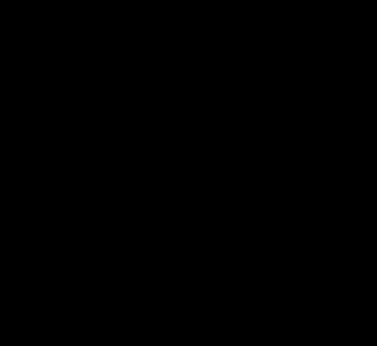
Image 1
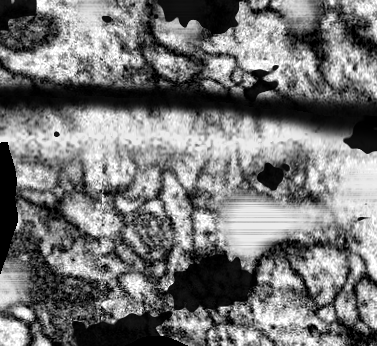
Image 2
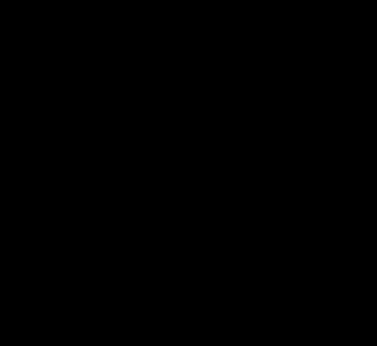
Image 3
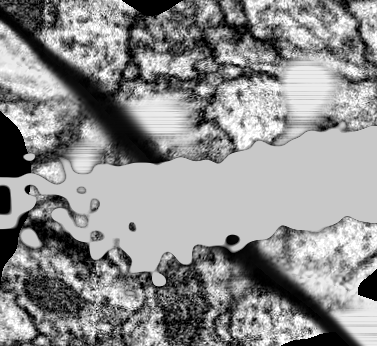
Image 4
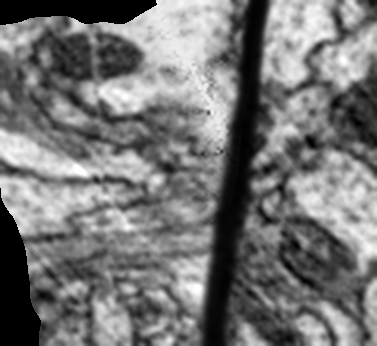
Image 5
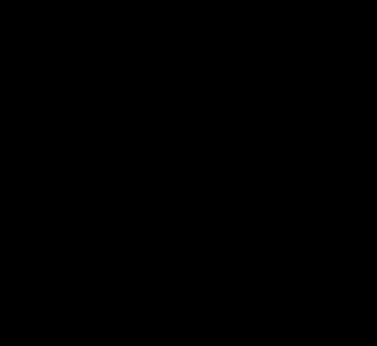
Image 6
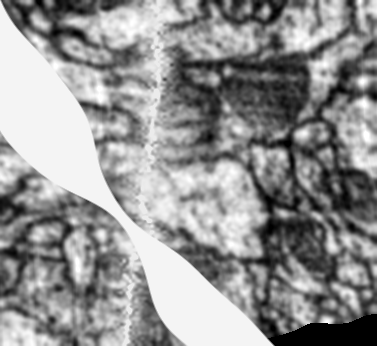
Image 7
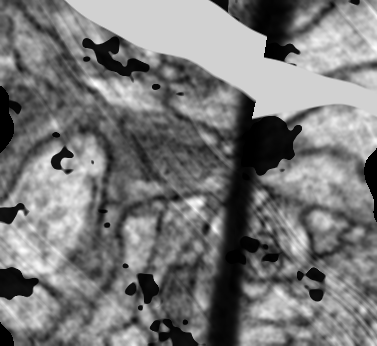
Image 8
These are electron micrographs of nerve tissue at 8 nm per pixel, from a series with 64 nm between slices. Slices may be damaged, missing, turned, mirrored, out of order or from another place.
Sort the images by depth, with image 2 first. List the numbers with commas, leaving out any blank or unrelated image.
2, 4, 8, 7, 5

